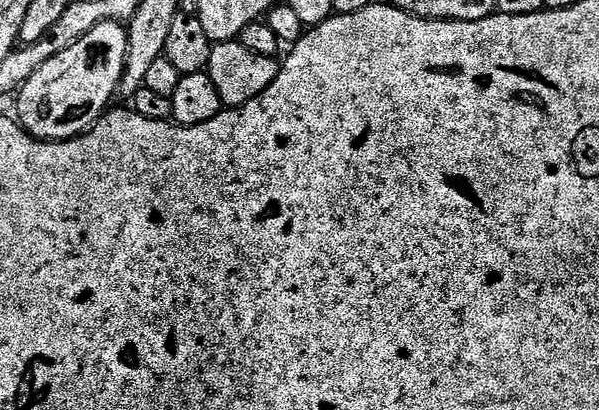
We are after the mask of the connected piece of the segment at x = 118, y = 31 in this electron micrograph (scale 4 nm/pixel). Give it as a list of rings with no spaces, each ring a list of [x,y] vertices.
[[[106,19],[104,23],[93,25],[85,37],[73,41],[69,49],[61,49],[29,81],[25,81],[17,92],[19,98],[19,115],[17,122],[25,128],[35,139],[75,139],[77,136],[90,131],[91,126],[102,117],[104,111],[112,106],[111,98],[116,98],[119,82],[125,73],[127,64],[127,27],[119,24],[115,19]]]

